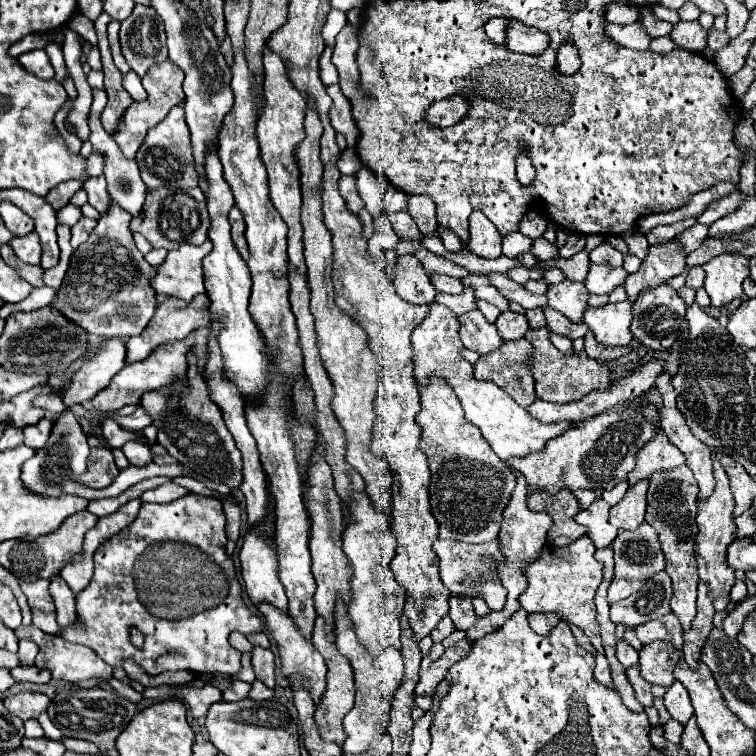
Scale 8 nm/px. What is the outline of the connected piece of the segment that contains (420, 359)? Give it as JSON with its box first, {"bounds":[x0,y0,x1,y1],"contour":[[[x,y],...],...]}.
{"bounds":[411,304,573,460],"contour":[[[431,304],[429,316],[413,330],[411,336],[413,344],[413,364],[415,364],[415,378],[419,384],[429,384],[429,376],[441,376],[457,394],[467,420],[473,422],[493,448],[493,452],[507,460],[511,456],[527,456],[531,452],[539,452],[551,438],[557,438],[565,430],[573,428],[571,422],[557,422],[557,424],[543,424],[535,420],[525,408],[513,402],[503,388],[493,382],[477,382],[473,380],[473,368],[463,356],[459,354],[463,344],[459,340],[459,322],[449,308],[441,308],[439,304]]]}

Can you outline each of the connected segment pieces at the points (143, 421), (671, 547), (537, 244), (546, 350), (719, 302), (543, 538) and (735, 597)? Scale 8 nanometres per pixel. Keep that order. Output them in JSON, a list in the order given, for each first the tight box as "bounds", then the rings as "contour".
[{"bounds":[113,406,153,432],"contour":[[[139,406],[131,416],[113,416],[115,422],[127,430],[135,430],[135,432],[141,432],[145,426],[149,426],[153,422],[153,418],[145,412],[143,406]]]},{"bounds":[645,464,697,630],"contour":[[[685,464],[649,476],[645,522],[651,524],[659,534],[661,548],[667,560],[665,572],[673,580],[671,610],[679,618],[683,630],[691,628],[691,622],[695,618],[695,600],[697,600],[697,564],[693,552],[693,540],[697,536],[695,516],[697,516],[697,482],[693,478],[693,472]]]},{"bounds":[531,238,559,260],"contour":[[[545,238],[533,240],[531,252],[533,252],[535,258],[539,258],[539,260],[553,260],[553,258],[559,256],[559,248],[557,248],[556,244],[547,242]]]},{"bounds":[525,328,611,402],"contour":[[[537,328],[537,330],[527,330],[525,338],[533,344],[533,354],[527,362],[533,380],[535,380],[535,392],[541,400],[549,402],[577,402],[581,396],[597,390],[597,388],[607,388],[611,384],[609,380],[609,368],[605,364],[599,364],[597,360],[591,360],[585,352],[581,354],[563,354],[559,352],[551,340],[549,340],[549,330],[547,328]]]},{"bounds":[703,252,749,308],"contour":[[[725,252],[709,260],[703,270],[707,274],[705,290],[715,308],[729,304],[733,298],[743,296],[741,284],[749,276],[749,258]]]},{"bounds":[467,476,553,640],"contour":[[[515,476],[515,478],[517,478],[517,486],[513,490],[513,496],[511,496],[507,508],[503,510],[503,522],[501,522],[501,530],[499,530],[499,548],[503,552],[503,562],[497,566],[497,574],[499,574],[499,582],[507,590],[507,604],[505,604],[505,608],[501,612],[491,610],[487,616],[481,616],[477,620],[477,624],[467,630],[469,640],[479,640],[481,636],[501,628],[501,624],[505,624],[505,620],[509,620],[509,616],[513,616],[513,612],[517,612],[521,608],[517,598],[525,590],[525,564],[529,564],[529,560],[537,558],[537,552],[547,542],[547,530],[553,524],[551,516],[543,516],[543,514],[531,512],[527,508],[527,502],[525,502],[527,500],[525,480],[521,480],[521,476]]]},{"bounds":[730,579,747,606],"contour":[[[736,579],[731,592],[730,592],[730,603],[731,606],[735,606],[737,602],[741,602],[746,597],[747,587],[744,581]]]}]

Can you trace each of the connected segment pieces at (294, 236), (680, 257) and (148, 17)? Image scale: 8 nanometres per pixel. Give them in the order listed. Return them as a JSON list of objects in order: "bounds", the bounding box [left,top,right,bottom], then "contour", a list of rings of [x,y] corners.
[{"bounds":[257,52,307,276],"contour":[[[265,52],[263,56],[263,66],[265,66],[265,82],[263,82],[263,90],[265,90],[265,108],[259,114],[257,120],[257,144],[259,144],[259,156],[261,162],[267,168],[267,178],[269,178],[269,196],[275,204],[275,208],[279,210],[281,218],[285,220],[289,232],[287,232],[287,252],[289,252],[289,262],[291,266],[297,268],[297,272],[301,276],[307,276],[307,266],[305,266],[305,258],[303,258],[303,228],[301,228],[301,184],[299,184],[299,166],[297,166],[297,158],[295,158],[295,148],[301,144],[301,140],[305,138],[305,128],[303,128],[303,120],[305,120],[305,102],[301,98],[301,94],[297,90],[293,90],[287,82],[287,72],[285,66],[281,62],[281,58],[273,52]]]},{"bounds":[623,240,685,302],"contour":[[[671,240],[661,246],[651,246],[647,258],[641,262],[639,272],[627,276],[623,284],[629,302],[635,302],[641,290],[655,288],[659,284],[665,284],[673,276],[679,276],[683,268],[685,254],[681,252],[681,246],[677,246],[677,240]]]},{"bounds":[121,4,167,76],"contour":[[[137,4],[133,14],[121,22],[121,50],[139,76],[145,76],[153,64],[167,60],[165,30],[153,8]]]}]

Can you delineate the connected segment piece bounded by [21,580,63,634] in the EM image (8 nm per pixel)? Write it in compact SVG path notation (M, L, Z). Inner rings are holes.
M47 580L27 582L27 584L21 584L21 590L29 600L29 606L33 612L33 624L47 634L61 634L63 630L55 620L55 604L49 594L49 582Z

